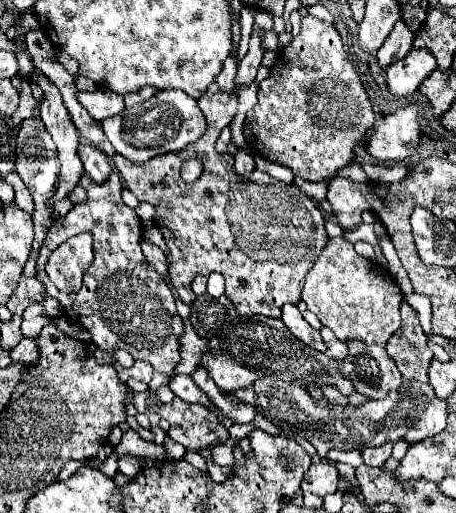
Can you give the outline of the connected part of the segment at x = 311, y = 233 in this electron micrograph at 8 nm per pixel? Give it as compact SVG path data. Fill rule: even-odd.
M29 32L25 36L25 44L31 52L33 64L41 68L43 74L47 74L49 80L55 82L61 90L63 102L71 112L71 120L75 122L77 130L91 144L111 156L111 162L115 164L121 180L139 200L155 204L155 224L169 244L169 280L173 290L187 305L191 305L197 298L191 292L191 282L195 274L207 276L211 272L219 272L225 276L225 292L237 306L239 314L263 314L279 318L283 304L297 304L301 300L303 278L313 266L313 258L319 256L325 242L329 240L325 232L325 216L317 208L317 204L309 196L305 196L295 184L285 184L271 178L269 174L253 170L253 182L257 182L257 186L277 186L277 190L281 190L281 198L285 198L285 218L269 218L269 222L261 226L261 230L265 230L265 238L249 238L249 242L241 242L241 246L237 246L237 238L233 238L233 226L229 226L229 194L233 194L233 186L237 186L237 174L231 168L233 156L219 154L213 148L215 138L225 126L229 126L237 112L235 90L223 92L217 82L213 82L209 90L197 100L203 116L207 118L207 132L201 136L201 140L189 144L181 152L161 154L145 164L135 164L115 154L113 146L105 138L101 124L91 118L89 112L81 106L81 102L77 100L79 90L75 86L75 78L57 60L51 58L53 44L45 36L45 32ZM189 158L197 158L203 164L203 172L195 182L183 182L181 178L181 164Z

